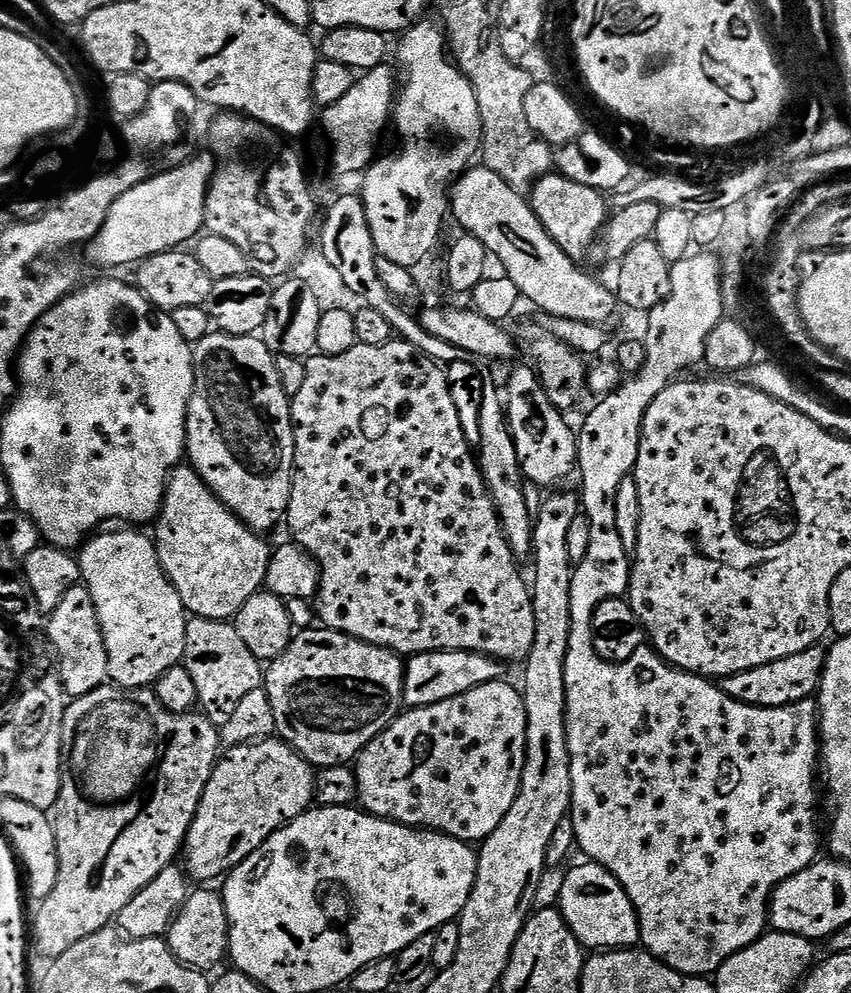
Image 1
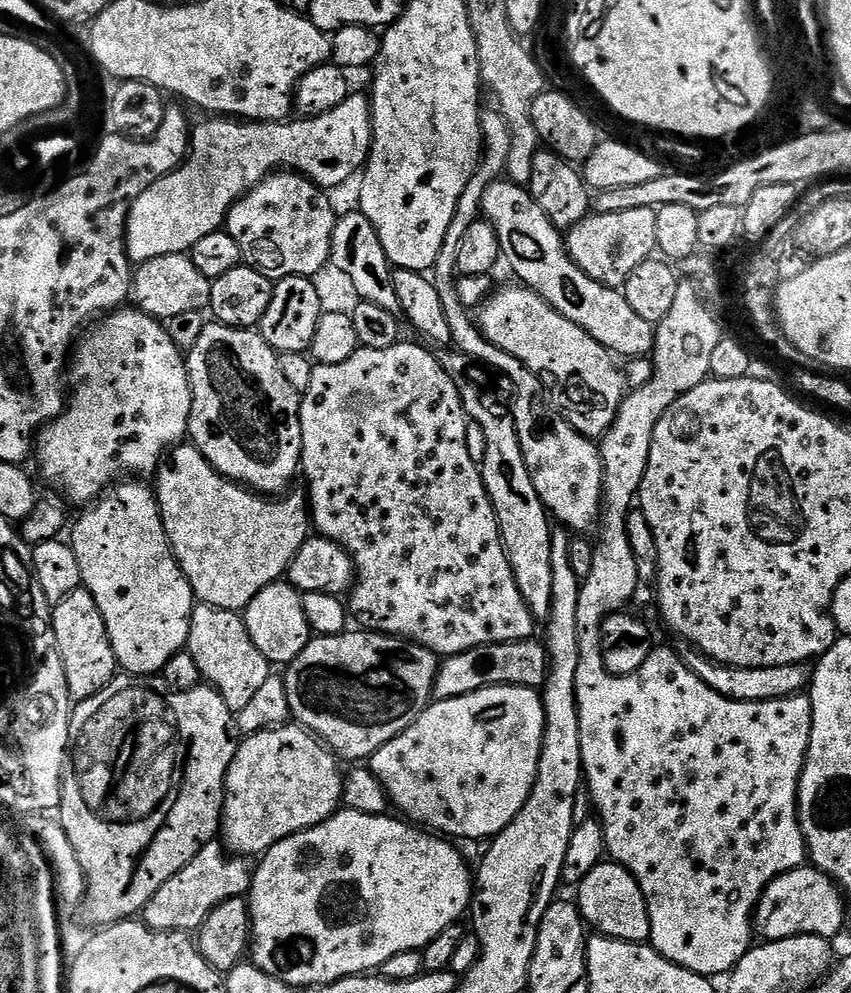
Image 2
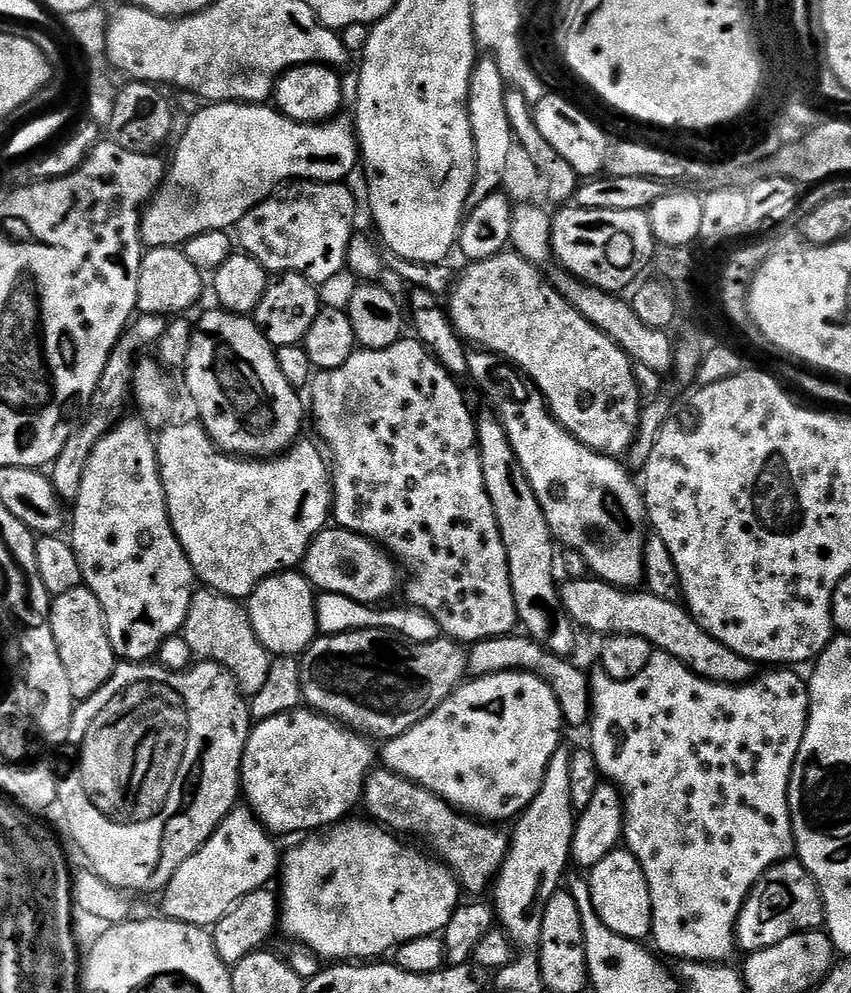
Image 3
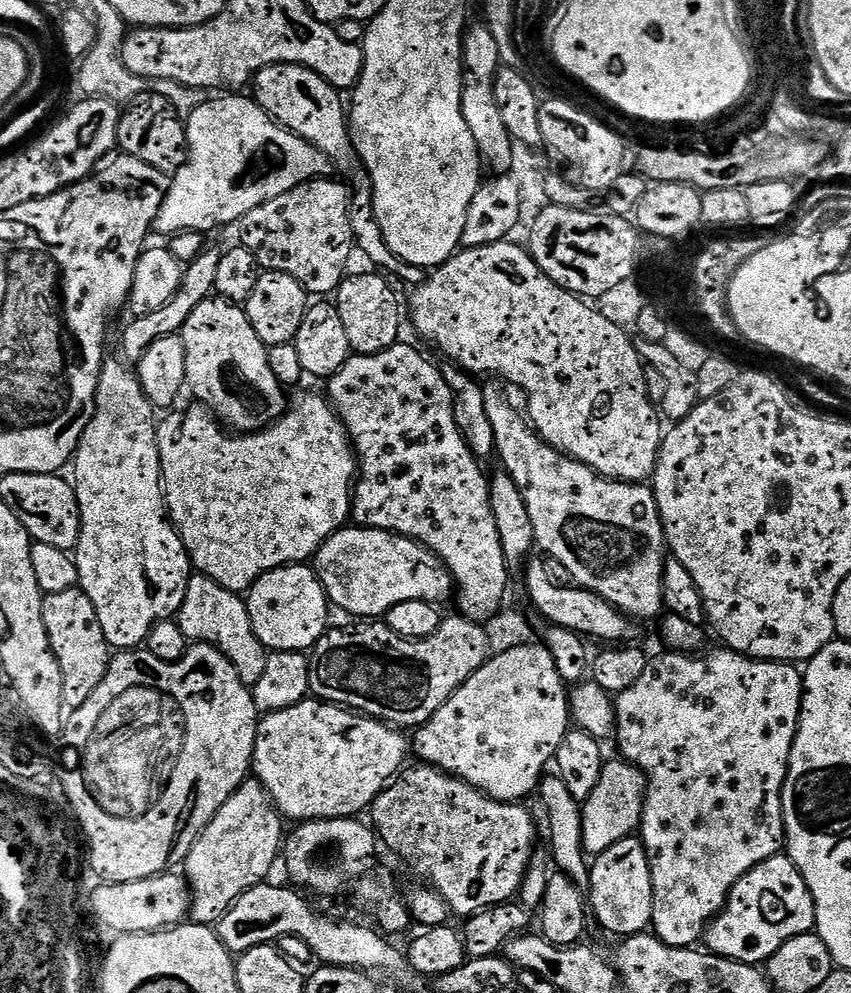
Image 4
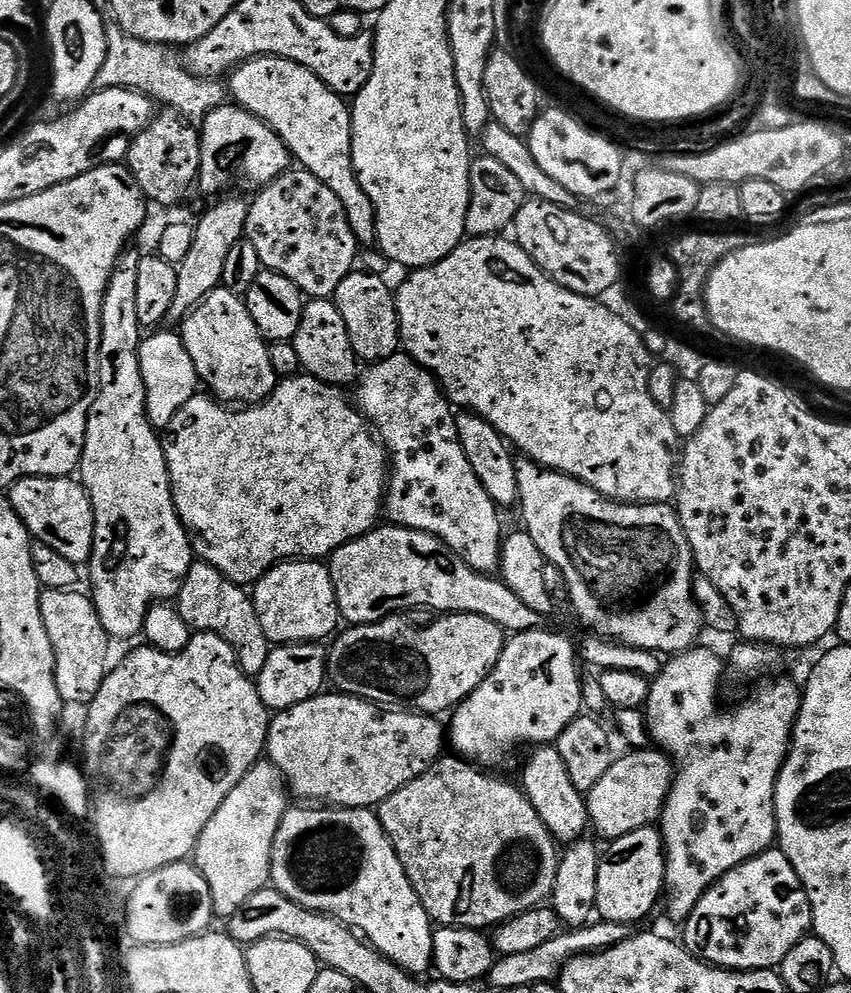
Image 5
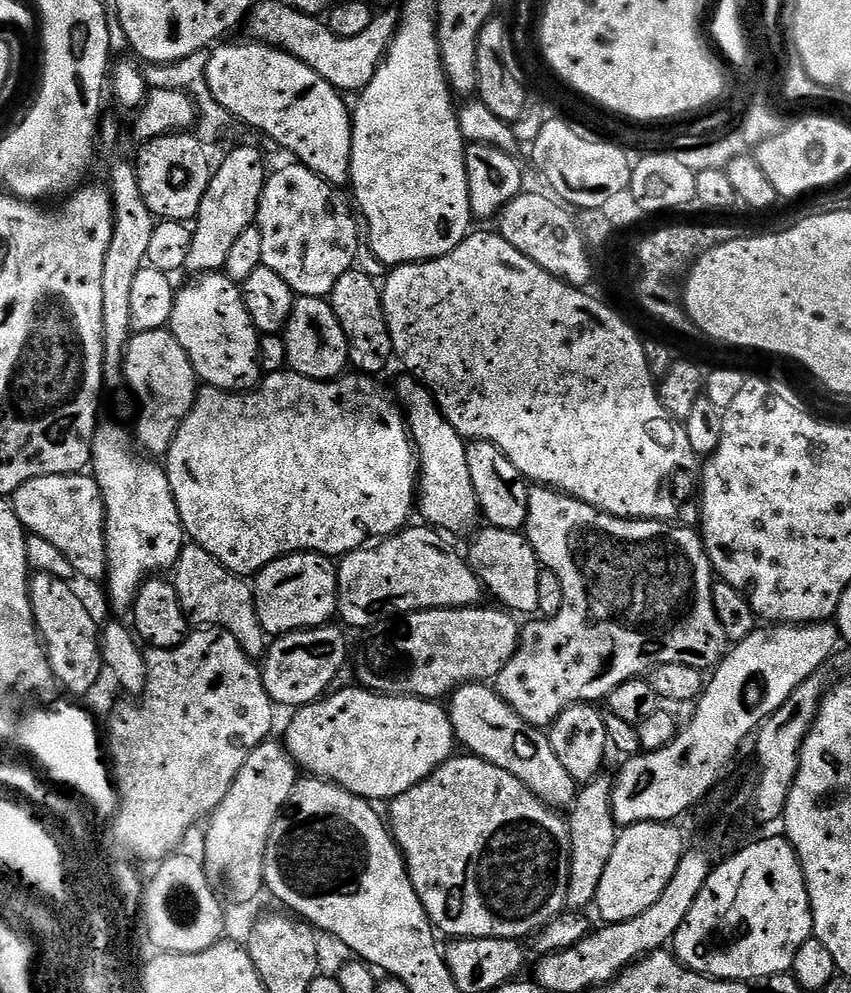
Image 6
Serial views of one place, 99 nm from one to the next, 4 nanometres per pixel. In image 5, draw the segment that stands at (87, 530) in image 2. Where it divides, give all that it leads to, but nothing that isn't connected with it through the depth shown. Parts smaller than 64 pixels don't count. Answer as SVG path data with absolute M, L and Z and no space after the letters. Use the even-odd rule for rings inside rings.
M125 250L118 258L114 270L110 274L110 282L106 286L106 294L102 298L102 310L100 311L100 345L98 346L98 394L94 398L94 406L90 406L90 414L86 422L86 442L82 450L82 458L78 469L79 483L83 484L88 492L88 497L94 510L94 546L92 557L86 565L86 580L92 583L90 595L94 606L98 610L98 618L102 618L102 626L108 631L109 637L120 640L128 640L131 636L139 637L144 630L146 614L155 604L175 601L180 595L180 587L194 563L192 543L188 540L188 532L184 528L180 516L176 513L176 503L172 497L172 489L168 483L168 467L164 457L164 445L157 429L153 428L148 417L146 406L146 386L142 378L142 366L140 365L140 341L142 329L138 322L138 262L141 258L139 251Z

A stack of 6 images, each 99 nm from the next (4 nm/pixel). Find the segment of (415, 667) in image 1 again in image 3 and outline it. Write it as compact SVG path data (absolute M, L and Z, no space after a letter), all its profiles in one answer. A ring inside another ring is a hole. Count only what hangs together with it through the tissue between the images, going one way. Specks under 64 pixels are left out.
M509 634L495 636L489 640L479 640L471 645L466 652L466 672L469 677L489 676L490 674L502 674L503 672L532 672L541 676L554 690L554 694L560 703L560 709L564 712L564 722L569 729L580 728L589 723L592 711L592 694L590 680L583 676L572 665L571 659L556 656L548 652L544 647L527 634Z

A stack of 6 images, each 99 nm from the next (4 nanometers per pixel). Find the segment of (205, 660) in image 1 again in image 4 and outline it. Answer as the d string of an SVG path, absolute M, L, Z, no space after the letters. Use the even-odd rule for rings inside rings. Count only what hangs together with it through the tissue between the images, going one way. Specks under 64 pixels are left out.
M194 574L186 586L186 598L182 598L178 623L189 642L209 644L218 649L236 667L244 684L251 686L262 678L270 652L258 642L258 634L254 634L248 606L241 593L226 590L208 576Z

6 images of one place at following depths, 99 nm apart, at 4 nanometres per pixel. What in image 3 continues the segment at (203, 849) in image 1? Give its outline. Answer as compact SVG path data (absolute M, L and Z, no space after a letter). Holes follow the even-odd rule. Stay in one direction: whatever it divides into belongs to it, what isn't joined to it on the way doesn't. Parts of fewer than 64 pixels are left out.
M304 706L295 712L261 720L249 731L246 750L242 754L240 786L243 799L248 799L245 800L247 807L251 808L269 833L277 837L288 836L291 832L312 834L335 826L351 813L348 811L355 804L357 807L361 803L364 783L378 760L377 749L372 747L374 744L369 737L361 736L337 720L331 720Z

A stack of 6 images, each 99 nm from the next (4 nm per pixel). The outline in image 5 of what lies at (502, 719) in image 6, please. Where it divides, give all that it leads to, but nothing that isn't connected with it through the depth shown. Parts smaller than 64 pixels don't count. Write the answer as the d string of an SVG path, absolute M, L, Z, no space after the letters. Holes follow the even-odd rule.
M545 745L535 747L524 768L524 784L522 783L522 790L527 796L528 800L538 812L538 816L542 818L543 824L550 830L557 843L569 844L575 840L581 839L585 835L585 828L589 827L590 819L588 817L588 808L583 793L579 792L572 784L566 764L562 760L557 747L553 745Z

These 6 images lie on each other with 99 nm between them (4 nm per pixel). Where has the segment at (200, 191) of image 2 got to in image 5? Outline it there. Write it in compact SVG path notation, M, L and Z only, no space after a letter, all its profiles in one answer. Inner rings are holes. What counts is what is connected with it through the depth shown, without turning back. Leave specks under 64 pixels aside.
M225 102L209 113L199 129L199 134L200 175L198 188L204 192L209 192L212 198L232 190L227 190L227 188L232 188L235 184L240 188L252 188L251 190L265 188L270 182L274 182L289 171L290 165L293 163L292 153L288 151L288 147L285 146L276 131L270 126L266 126L266 122L262 122L254 114L247 112L245 108L241 108L232 102Z

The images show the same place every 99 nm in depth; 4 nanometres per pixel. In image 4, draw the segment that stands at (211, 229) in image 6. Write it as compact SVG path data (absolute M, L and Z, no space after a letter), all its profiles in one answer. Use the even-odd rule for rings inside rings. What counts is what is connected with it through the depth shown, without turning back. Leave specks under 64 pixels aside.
M212 246L205 247L204 253L185 267L184 281L178 290L178 294L174 294L174 298L170 298L170 302L166 302L166 306L162 306L162 310L154 310L154 314L146 314L145 316L129 319L130 322L124 330L123 359L133 366L139 365L140 361L146 358L150 346L154 342L158 342L158 338L166 338L167 336L183 333L186 326L186 318L190 318L190 314L194 314L194 309L203 300L209 299L216 292L218 262L221 255L221 249L218 250L212 248Z

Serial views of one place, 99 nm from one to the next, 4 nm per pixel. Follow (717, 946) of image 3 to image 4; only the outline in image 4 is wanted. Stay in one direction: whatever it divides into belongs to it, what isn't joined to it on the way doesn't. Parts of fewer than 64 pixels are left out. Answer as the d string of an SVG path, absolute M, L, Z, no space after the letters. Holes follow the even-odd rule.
M671 650L665 651L665 656L660 656L653 659L646 666L646 674L642 674L642 678L638 682L634 682L634 686L630 686L630 690L619 693L615 697L616 701L616 730L614 733L615 739L620 739L619 755L625 761L635 764L647 776L647 797L644 800L643 819L639 825L639 835L644 842L644 849L648 851L648 861L650 862L650 870L652 871L652 922L650 925L651 931L662 942L666 942L675 948L690 948L699 945L702 937L707 933L708 925L712 923L717 914L722 911L724 904L728 901L728 895L732 892L732 888L741 878L747 876L750 870L754 870L754 866L758 866L762 862L766 862L771 856L781 855L782 849L785 847L784 839L784 815L782 814L782 790L786 782L786 774L788 773L788 763L790 762L790 750L794 746L794 738L796 731L800 725L800 714L804 707L804 677L801 669L792 662L781 662L779 660L751 660L749 656L741 656L738 652L731 650L723 650L724 652L712 652L709 656L705 654L685 654L683 652L674 652Z

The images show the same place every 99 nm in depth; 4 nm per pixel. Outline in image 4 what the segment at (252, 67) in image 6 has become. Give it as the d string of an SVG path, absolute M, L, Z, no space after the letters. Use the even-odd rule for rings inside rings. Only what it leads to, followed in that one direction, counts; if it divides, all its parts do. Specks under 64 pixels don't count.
M275 64L263 68L256 75L255 88L256 103L261 104L283 128L290 129L294 135L301 136L303 140L322 150L322 154L326 154L332 160L333 169L337 173L341 172L339 175L350 185L348 213L355 247L359 251L361 248L377 264L377 269L385 268L380 270L385 273L393 272L398 279L405 280L406 283L412 284L411 286L423 284L426 279L425 269L399 260L390 250L390 246L386 246L382 226L378 226L378 218L374 214L372 179L352 144L350 116L346 111L345 101L344 104L340 101L341 93L338 89L330 81L323 80L313 68L304 68L301 64Z

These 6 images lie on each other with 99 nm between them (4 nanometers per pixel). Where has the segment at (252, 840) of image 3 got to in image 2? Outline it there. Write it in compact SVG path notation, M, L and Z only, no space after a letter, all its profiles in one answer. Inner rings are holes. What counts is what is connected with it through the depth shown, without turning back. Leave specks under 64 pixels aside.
M223 843L206 845L194 858L150 902L142 913L143 923L155 932L195 933L206 922L206 918L220 905L235 896L243 897L252 887L253 869L244 858L229 858ZM225 856L225 857L224 857ZM232 859L232 860L227 860Z

